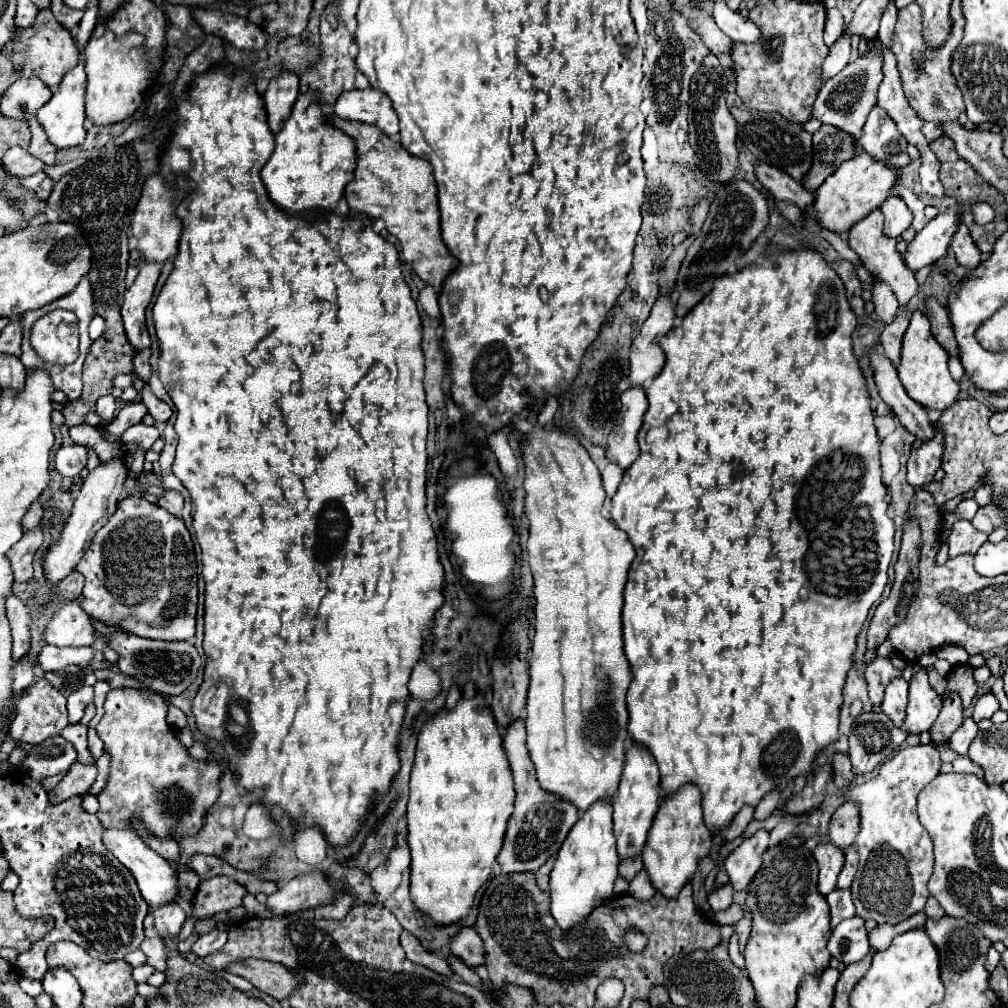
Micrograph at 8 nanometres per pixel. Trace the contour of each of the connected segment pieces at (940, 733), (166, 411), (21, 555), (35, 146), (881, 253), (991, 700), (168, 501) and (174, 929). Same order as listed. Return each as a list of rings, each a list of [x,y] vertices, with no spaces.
[[[945,694],[943,698],[943,708],[935,724],[931,726],[931,738],[935,746],[945,746],[947,738],[961,726],[963,722],[963,708],[961,708],[961,698],[959,694]]]
[[[145,386],[143,388],[143,392],[141,392],[141,402],[145,404],[145,408],[149,410],[149,414],[157,420],[157,422],[167,422],[169,418],[171,418],[171,408],[163,402],[163,400],[159,400],[153,392],[151,392],[151,388],[149,386]]]
[[[37,526],[33,532],[27,532],[9,552],[7,558],[11,562],[11,570],[13,570],[13,578],[17,582],[25,582],[33,576],[33,556],[37,552],[37,548],[43,542],[43,532],[41,526]]]
[[[37,120],[29,122],[29,126],[31,126],[31,134],[33,134],[31,146],[29,146],[29,154],[39,158],[39,160],[43,160],[47,166],[53,166],[57,148],[47,140],[45,130],[41,130],[41,126],[37,126]]]
[[[873,210],[869,216],[865,216],[863,220],[859,220],[849,230],[849,246],[857,252],[861,264],[873,276],[881,278],[883,282],[887,282],[893,288],[893,292],[895,292],[895,296],[897,296],[897,300],[899,300],[901,306],[905,306],[915,296],[919,284],[915,280],[915,274],[911,270],[907,270],[907,266],[903,262],[903,256],[895,250],[895,242],[883,236],[883,214],[881,214],[881,210]]]
[[[989,692],[989,694],[983,694],[983,696],[977,700],[977,704],[973,706],[971,718],[973,718],[975,722],[981,722],[981,720],[985,720],[985,718],[991,718],[993,712],[997,712],[997,710],[999,710],[999,702],[997,702],[997,698]]]
[[[165,490],[159,500],[157,500],[159,506],[163,506],[167,512],[171,514],[181,514],[181,508],[183,508],[183,496],[177,492],[177,490]]]
[[[169,902],[159,908],[151,908],[151,914],[155,918],[155,930],[163,940],[171,940],[179,934],[187,914],[177,902]]]

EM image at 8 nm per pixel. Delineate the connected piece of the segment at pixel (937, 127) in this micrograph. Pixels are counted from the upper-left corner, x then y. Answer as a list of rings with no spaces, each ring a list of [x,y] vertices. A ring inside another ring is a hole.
[[[925,122],[923,124],[923,134],[927,136],[927,140],[937,140],[937,138],[945,136],[943,134],[943,126],[941,124],[935,124],[935,122]]]

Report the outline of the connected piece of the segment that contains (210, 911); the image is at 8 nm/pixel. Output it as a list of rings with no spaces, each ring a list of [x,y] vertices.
[[[209,878],[203,880],[191,902],[191,916],[197,920],[211,918],[217,912],[241,906],[247,890],[231,878]]]

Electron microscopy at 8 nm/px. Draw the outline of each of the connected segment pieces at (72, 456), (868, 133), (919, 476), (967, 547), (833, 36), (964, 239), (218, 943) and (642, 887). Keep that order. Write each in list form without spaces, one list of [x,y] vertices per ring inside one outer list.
[[[63,446],[55,454],[55,470],[61,476],[77,476],[87,466],[87,446]]]
[[[879,106],[871,110],[859,144],[873,160],[883,162],[885,166],[901,170],[911,162],[907,154],[907,140],[897,130],[895,122]]]
[[[941,432],[933,436],[933,442],[913,442],[911,456],[907,460],[907,482],[911,486],[929,484],[935,478],[935,472],[941,468]]]
[[[959,520],[953,524],[953,530],[947,538],[949,544],[949,556],[957,556],[957,554],[977,554],[977,548],[981,548],[981,544],[987,540],[985,532],[979,532],[971,526],[969,520]]]
[[[837,8],[828,9],[826,12],[826,23],[823,39],[825,44],[831,48],[833,42],[837,42],[844,32],[844,19]]]
[[[963,222],[959,224],[957,232],[953,234],[951,250],[955,252],[957,262],[959,262],[961,266],[969,268],[969,270],[977,268],[977,266],[979,266],[979,262],[981,262],[981,252],[979,252],[979,248],[975,246],[975,242],[971,240],[969,230],[967,230],[967,226],[965,226]]]
[[[213,930],[209,934],[203,934],[193,946],[191,946],[191,952],[197,956],[197,958],[205,958],[207,954],[211,952],[217,952],[225,946],[227,942],[227,934],[223,930]]]
[[[644,869],[629,882],[628,893],[637,900],[648,901],[654,896],[655,892],[656,890],[651,886],[651,882],[649,882]]]

